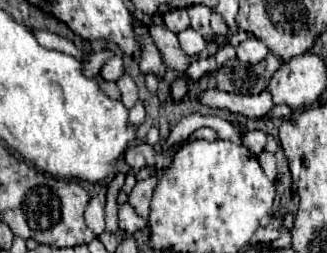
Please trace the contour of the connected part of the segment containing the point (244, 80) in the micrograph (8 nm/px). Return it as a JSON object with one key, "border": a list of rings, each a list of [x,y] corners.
{"border":[[[267,54],[259,64],[243,64],[237,58],[227,60],[217,72],[217,88],[235,94],[259,94],[267,88],[273,72],[281,66],[281,58]]]}

